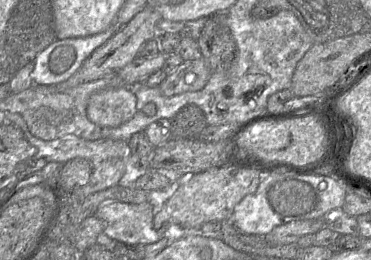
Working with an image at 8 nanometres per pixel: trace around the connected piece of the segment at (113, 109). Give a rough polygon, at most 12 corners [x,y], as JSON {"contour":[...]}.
{"contour":[[134,88],[92,94],[88,118],[118,127],[136,113]]}

